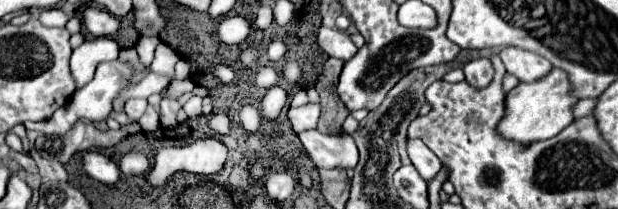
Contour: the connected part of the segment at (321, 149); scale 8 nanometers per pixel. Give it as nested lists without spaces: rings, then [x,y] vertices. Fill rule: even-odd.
[[[317,129],[313,131],[303,131],[299,133],[299,139],[309,153],[311,161],[315,167],[325,167],[325,169],[353,169],[357,165],[359,153],[355,141],[347,135],[341,133],[339,137],[335,135],[323,135]]]

